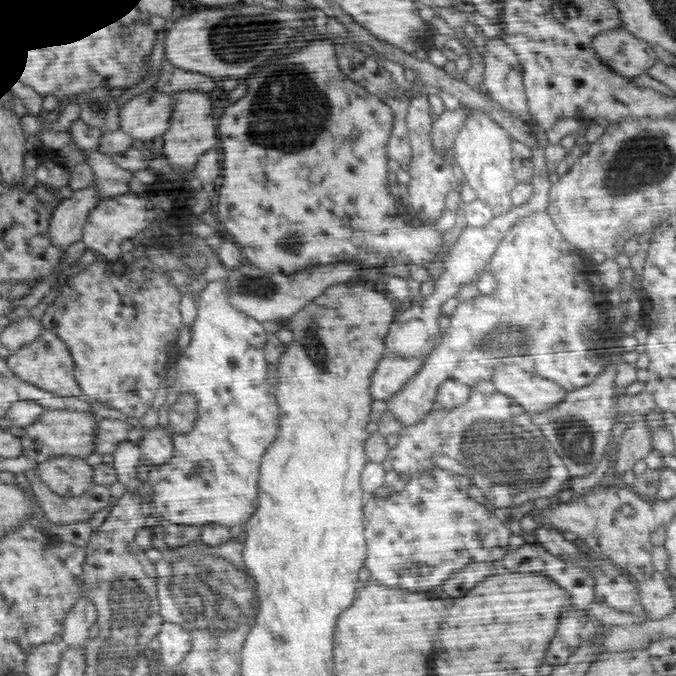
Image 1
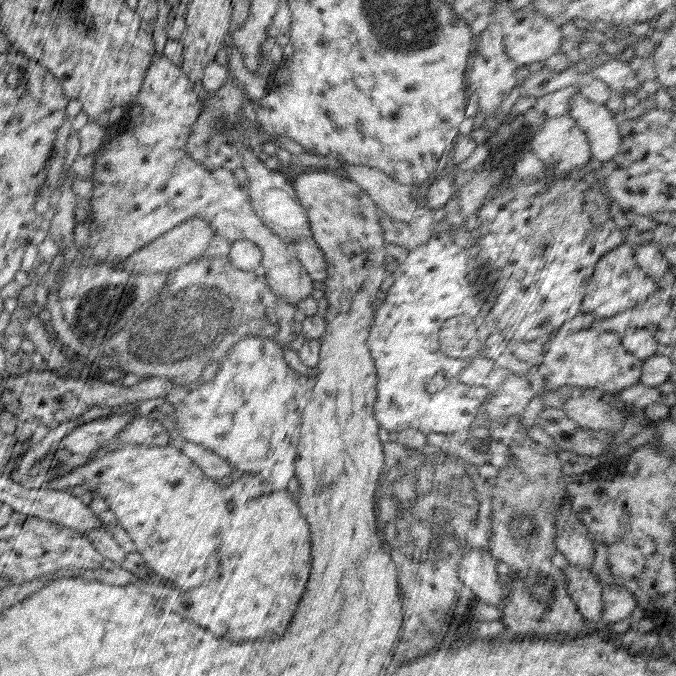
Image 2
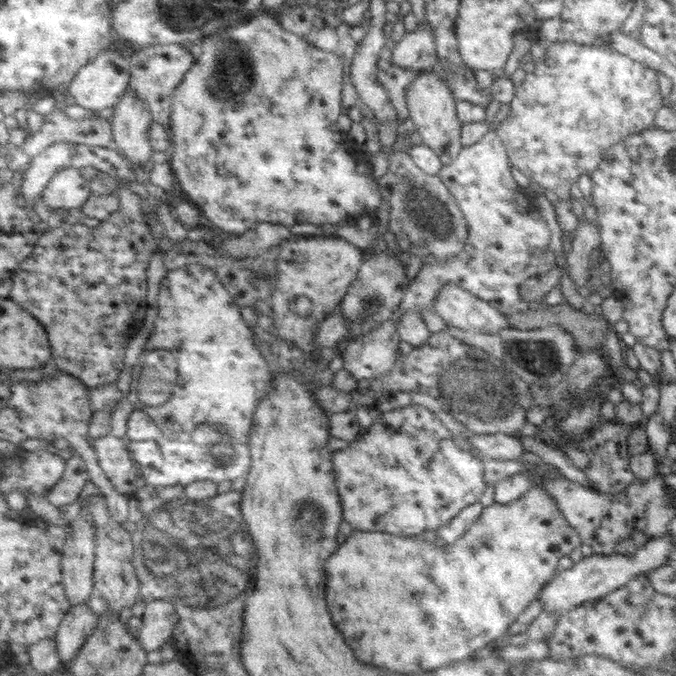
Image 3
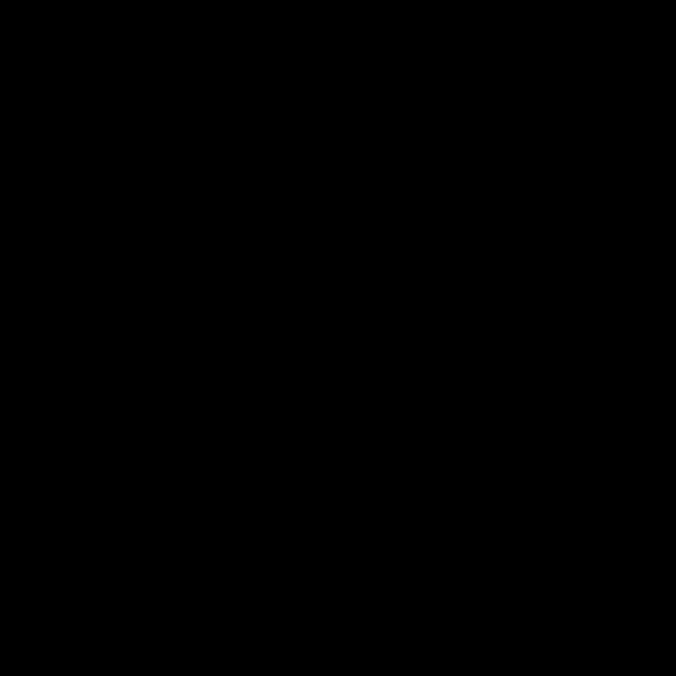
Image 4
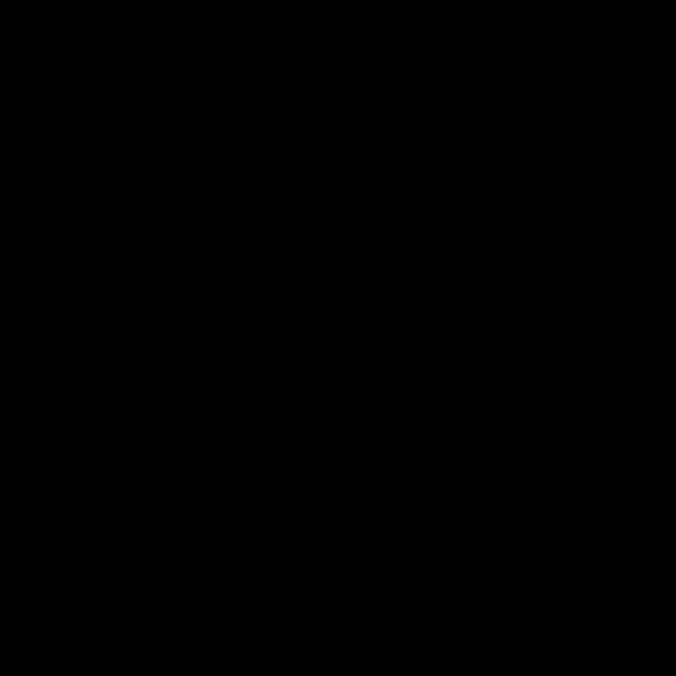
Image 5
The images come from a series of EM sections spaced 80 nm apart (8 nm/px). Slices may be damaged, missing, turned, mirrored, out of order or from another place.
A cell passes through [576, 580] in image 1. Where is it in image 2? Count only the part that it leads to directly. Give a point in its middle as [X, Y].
[146, 432]

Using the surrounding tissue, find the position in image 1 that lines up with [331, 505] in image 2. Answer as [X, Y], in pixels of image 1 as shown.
[313, 593]

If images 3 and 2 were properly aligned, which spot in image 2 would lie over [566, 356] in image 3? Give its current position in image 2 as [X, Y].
[76, 305]

